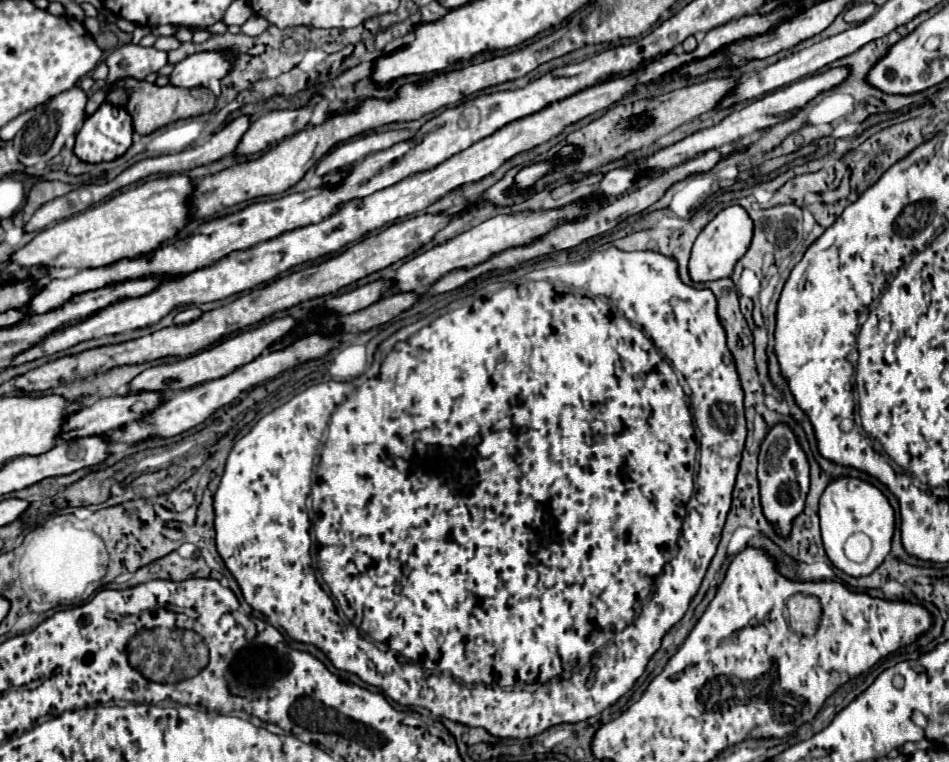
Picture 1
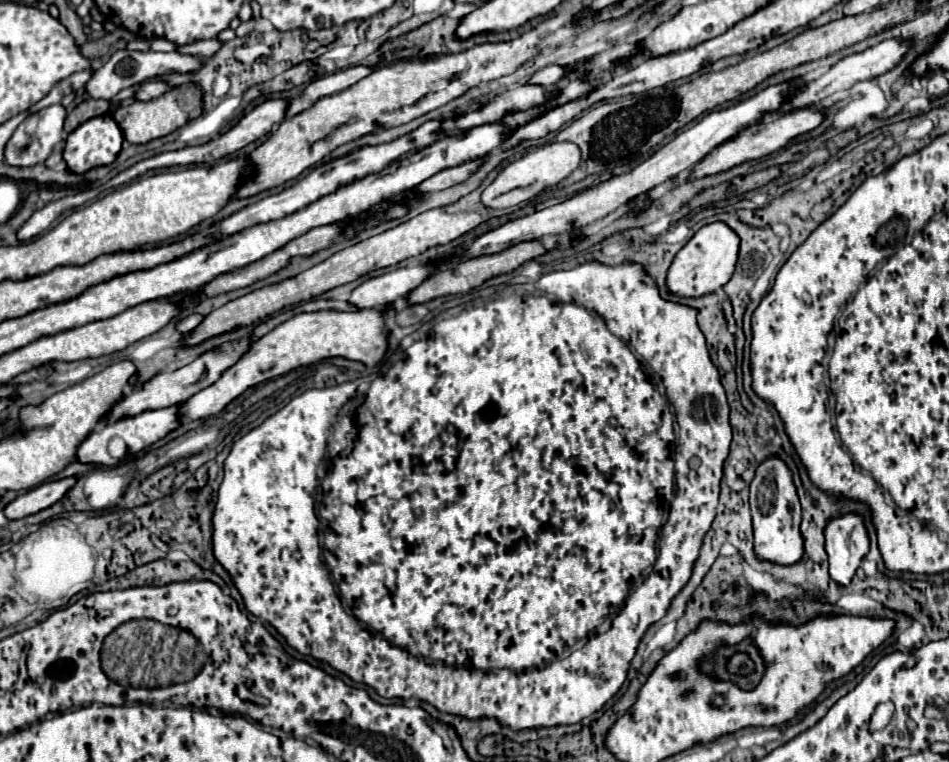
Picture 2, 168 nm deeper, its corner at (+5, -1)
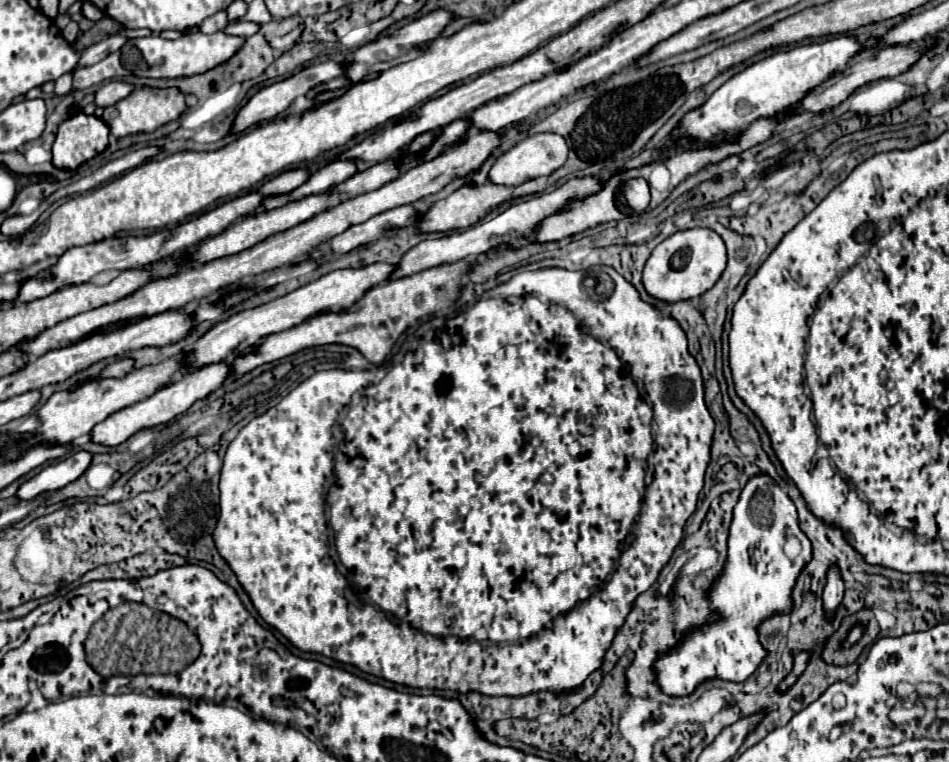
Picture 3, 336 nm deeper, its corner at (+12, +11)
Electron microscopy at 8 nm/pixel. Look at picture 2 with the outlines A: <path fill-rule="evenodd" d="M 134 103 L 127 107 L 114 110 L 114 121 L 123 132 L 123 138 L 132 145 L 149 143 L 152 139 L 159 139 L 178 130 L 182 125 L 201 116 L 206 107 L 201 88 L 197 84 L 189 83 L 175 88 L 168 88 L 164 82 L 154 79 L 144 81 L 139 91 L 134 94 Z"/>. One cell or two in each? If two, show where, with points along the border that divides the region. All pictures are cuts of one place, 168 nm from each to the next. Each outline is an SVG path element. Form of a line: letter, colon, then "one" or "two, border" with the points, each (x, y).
A: two, border (168, 90), (146, 101), (135, 101)

